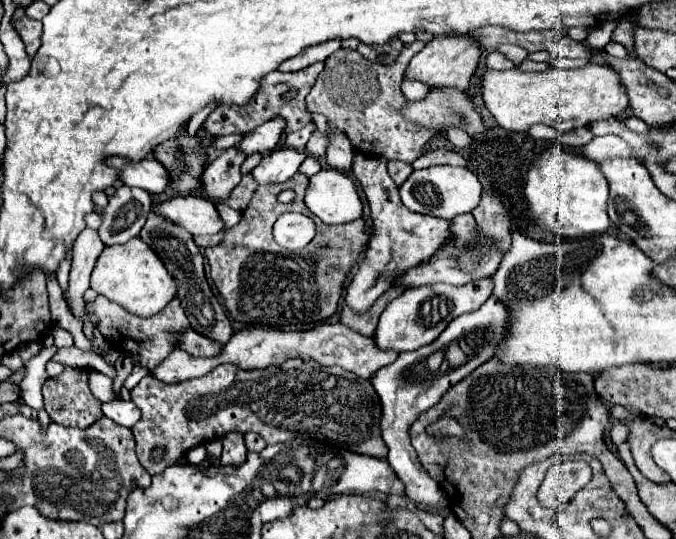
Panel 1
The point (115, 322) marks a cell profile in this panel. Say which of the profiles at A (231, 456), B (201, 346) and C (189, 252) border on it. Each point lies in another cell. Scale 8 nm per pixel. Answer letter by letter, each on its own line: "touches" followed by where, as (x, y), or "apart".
A: apart
B: touches (179, 334)
C: touches (183, 310)

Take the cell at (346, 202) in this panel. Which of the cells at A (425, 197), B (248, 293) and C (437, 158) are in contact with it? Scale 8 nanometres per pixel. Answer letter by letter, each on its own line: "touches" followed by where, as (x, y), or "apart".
A: apart
B: touches (336, 224)
C: apart

